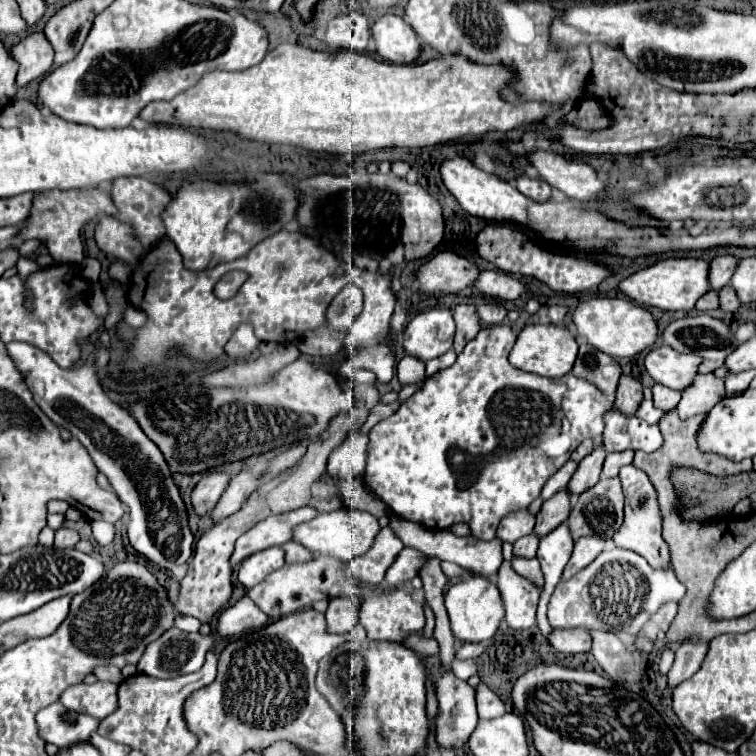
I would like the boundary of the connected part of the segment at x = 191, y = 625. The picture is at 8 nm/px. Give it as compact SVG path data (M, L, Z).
M179 614L179 616L175 618L175 626L177 626L179 630L185 630L185 632L199 632L201 622L197 622L197 620L191 618L191 616L183 616L183 614Z

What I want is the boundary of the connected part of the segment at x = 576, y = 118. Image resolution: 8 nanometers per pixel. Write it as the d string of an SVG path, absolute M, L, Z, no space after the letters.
M597 100L575 104L571 112L565 114L563 122L575 128L583 128L583 130L601 130L601 128L613 126L613 118L601 110L601 104Z

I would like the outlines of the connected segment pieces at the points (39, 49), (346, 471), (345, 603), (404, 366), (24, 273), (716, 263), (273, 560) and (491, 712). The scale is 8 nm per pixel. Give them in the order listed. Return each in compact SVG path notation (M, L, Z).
M39 32L31 34L25 40L21 40L11 50L13 60L19 62L17 72L17 86L23 88L31 80L45 76L53 66L53 48L49 46L49 40Z
M353 430L353 434L349 434L349 440L345 440L343 446L331 454L327 470L333 476L361 480L365 474L367 442L367 438L359 436L359 430Z
M333 598L329 600L329 608L325 612L327 630L331 634L345 634L357 624L357 610L361 598Z
M403 356L397 363L397 377L401 385L423 382L427 378L425 376L425 362L421 362L413 356Z
M33 260L33 262L17 262L17 276L21 278L21 280L27 280L33 272L37 272L37 270L41 270L41 266Z
M717 256L709 264L709 284L713 290L721 290L729 284L729 278L737 266L735 256Z
M267 548L263 552L251 554L245 562L239 566L239 582L249 590L257 586L261 580L265 580L267 574L273 570L279 570L285 566L285 552L281 548Z
M483 682L477 688L477 712L481 720L493 720L507 712L501 698L495 692L491 692Z

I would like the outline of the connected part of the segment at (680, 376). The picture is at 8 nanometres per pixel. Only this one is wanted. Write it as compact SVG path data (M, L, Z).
M657 346L645 356L645 370L649 376L667 388L683 390L693 382L701 358L695 354L679 354L669 346Z

